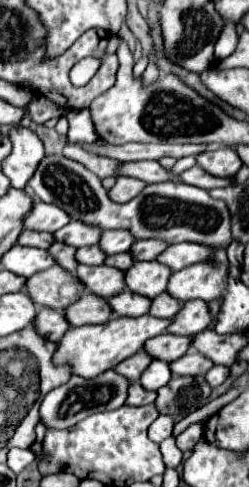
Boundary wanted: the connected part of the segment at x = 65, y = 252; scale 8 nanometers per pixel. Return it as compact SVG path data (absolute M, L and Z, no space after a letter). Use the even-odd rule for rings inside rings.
M53 242L53 244L47 248L47 252L55 258L55 262L57 262L63 270L67 270L69 274L73 274L73 270L77 270L77 262L73 262L73 250L75 250L75 248L71 248L71 246L61 246L61 242Z

